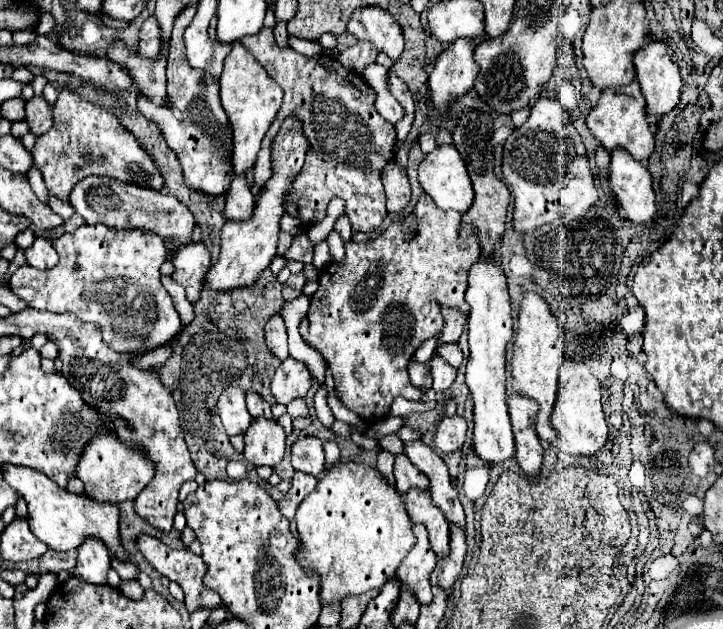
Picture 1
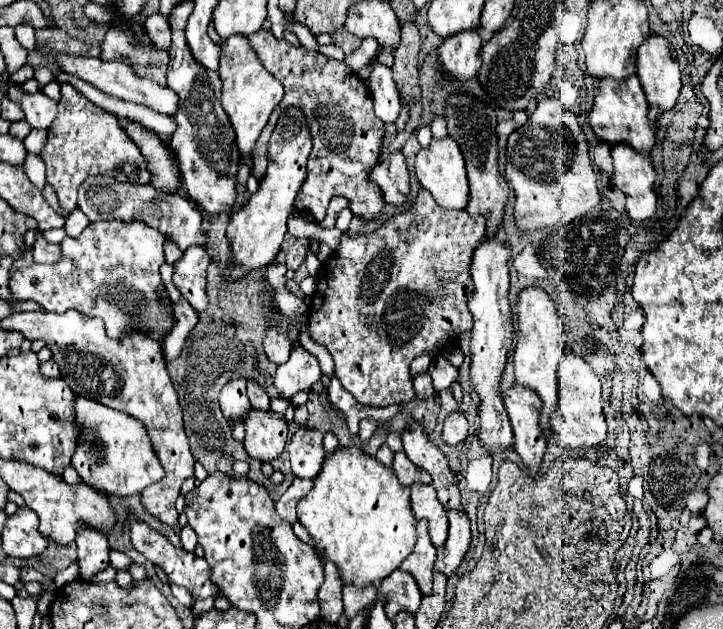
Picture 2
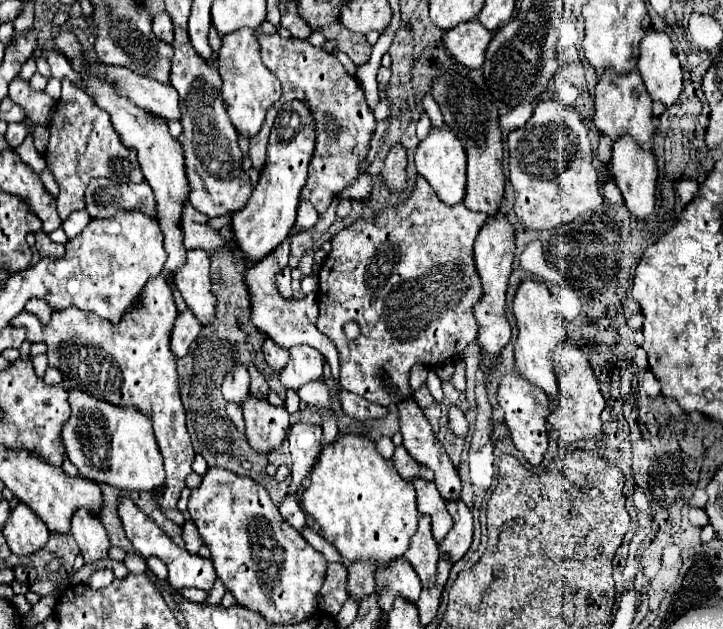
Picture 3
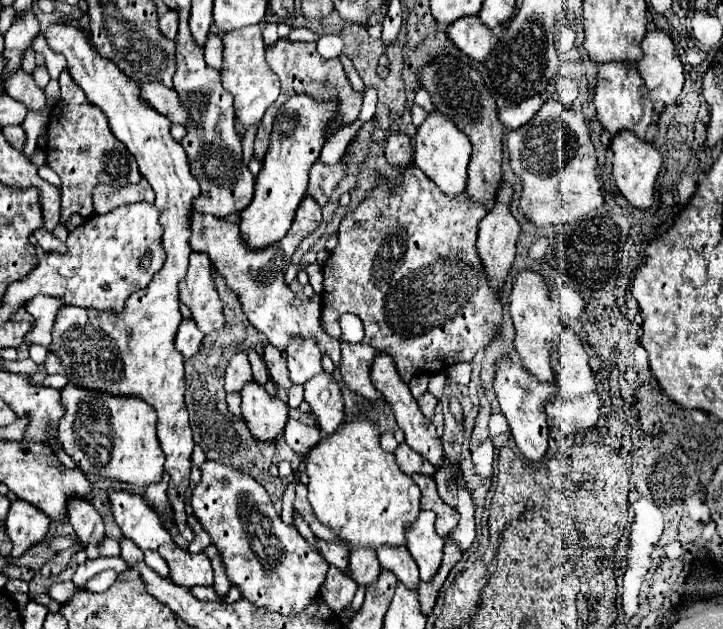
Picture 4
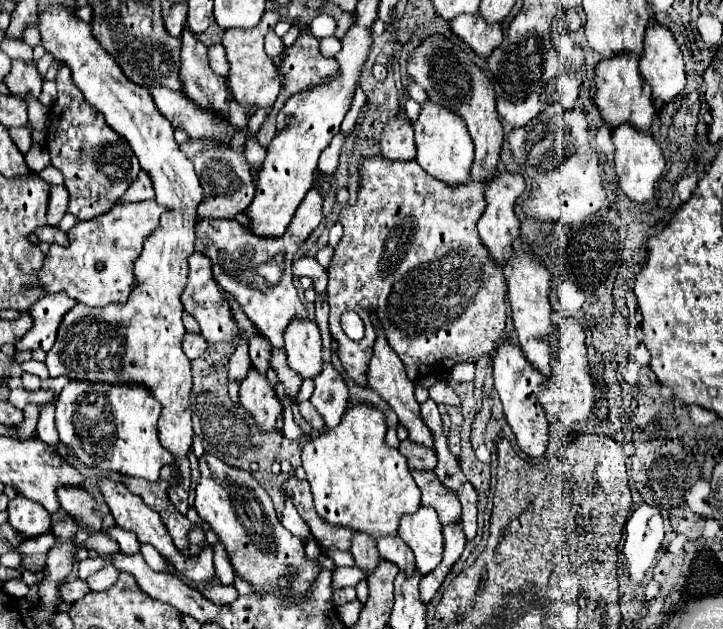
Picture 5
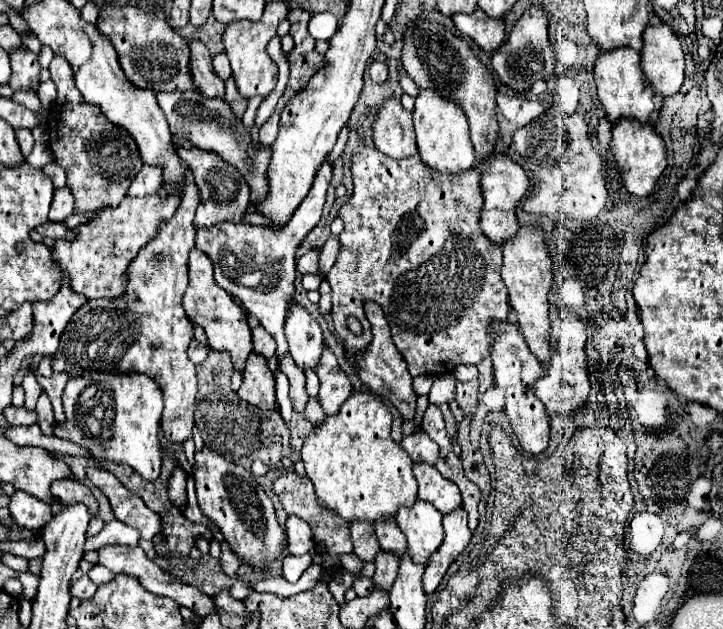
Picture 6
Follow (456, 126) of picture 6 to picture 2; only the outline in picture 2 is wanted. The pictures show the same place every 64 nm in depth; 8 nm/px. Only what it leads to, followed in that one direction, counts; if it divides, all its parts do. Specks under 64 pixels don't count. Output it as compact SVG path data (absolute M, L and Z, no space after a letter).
M446 136L444 140L432 140L428 150L420 150L416 156L416 176L424 190L428 190L436 204L442 208L466 208L470 198L468 178L466 178L466 166L462 152L454 138Z

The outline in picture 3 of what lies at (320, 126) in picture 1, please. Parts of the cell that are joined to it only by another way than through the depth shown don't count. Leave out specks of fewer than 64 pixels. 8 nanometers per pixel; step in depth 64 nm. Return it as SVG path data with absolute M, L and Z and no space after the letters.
M256 32L260 54L264 66L282 82L282 98L268 110L262 130L250 140L250 160L252 166L260 172L266 162L266 144L268 134L274 124L274 118L284 102L302 100L310 106L316 120L316 148L310 160L308 182L300 192L302 200L308 200L318 214L324 214L332 198L352 186L360 174L360 166L366 162L370 150L370 140L376 130L376 118L372 108L366 104L362 86L354 76L350 76L336 56L326 54L322 48L314 48L304 40L284 40L278 34Z

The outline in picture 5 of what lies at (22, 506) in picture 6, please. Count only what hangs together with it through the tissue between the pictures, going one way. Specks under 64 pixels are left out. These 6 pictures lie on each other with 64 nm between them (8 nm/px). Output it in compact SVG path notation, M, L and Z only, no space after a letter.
M20 494L14 500L10 500L8 522L24 540L46 534L52 524L50 514L40 504L32 502Z

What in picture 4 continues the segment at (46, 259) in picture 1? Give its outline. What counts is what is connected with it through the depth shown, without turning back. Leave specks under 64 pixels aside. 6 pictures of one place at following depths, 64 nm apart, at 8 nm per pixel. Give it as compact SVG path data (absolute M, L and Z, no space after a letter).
M40 228L40 230L34 232L34 236L36 236L36 240L38 240L38 246L40 246L46 254L48 254L48 252L58 252L58 254L64 254L64 252L66 252L66 244L60 242L58 238L54 238L52 232Z

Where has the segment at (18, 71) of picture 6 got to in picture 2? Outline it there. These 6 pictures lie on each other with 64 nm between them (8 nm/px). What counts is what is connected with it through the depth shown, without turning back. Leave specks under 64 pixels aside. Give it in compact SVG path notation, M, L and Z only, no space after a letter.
M12 84L8 96L16 100L26 112L26 122L36 130L48 130L56 118L56 102L44 96L42 92L26 94L20 84Z

